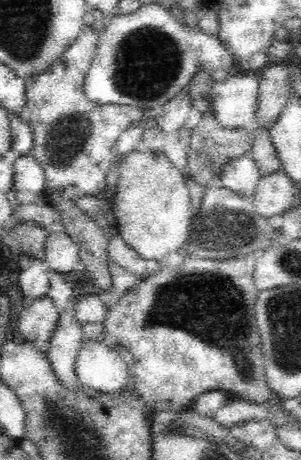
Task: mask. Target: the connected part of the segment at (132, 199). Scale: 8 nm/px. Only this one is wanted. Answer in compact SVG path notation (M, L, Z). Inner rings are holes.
M134 150L118 155L118 185L111 204L117 220L115 231L145 260L160 260L170 250L184 246L191 229L190 194L186 173L178 170L165 153Z

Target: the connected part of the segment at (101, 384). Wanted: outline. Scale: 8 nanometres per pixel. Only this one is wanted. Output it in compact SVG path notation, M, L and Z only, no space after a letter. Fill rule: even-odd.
M86 340L74 360L76 378L82 387L110 392L130 388L130 363L118 352L104 346L104 342Z

